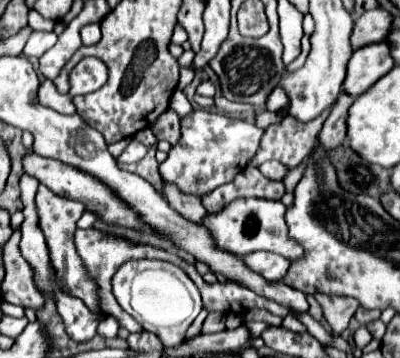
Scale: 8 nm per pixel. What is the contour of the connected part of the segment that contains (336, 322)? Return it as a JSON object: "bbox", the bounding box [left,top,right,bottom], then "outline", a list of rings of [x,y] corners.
{"bbox":[315,295,359,337],"outline":[[[315,295],[315,299],[323,307],[323,315],[331,325],[331,335],[339,337],[347,329],[349,319],[357,311],[359,303],[355,299],[341,299],[341,297],[327,297],[327,295]]]}

